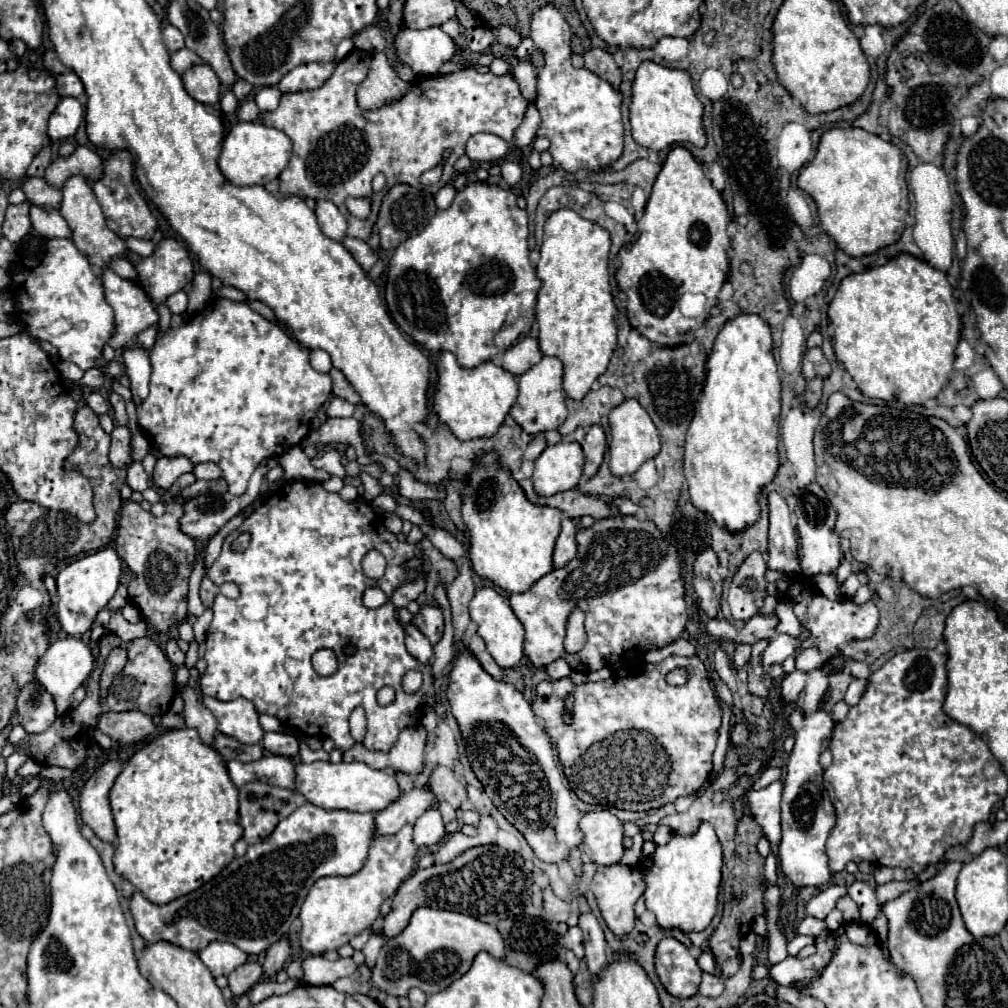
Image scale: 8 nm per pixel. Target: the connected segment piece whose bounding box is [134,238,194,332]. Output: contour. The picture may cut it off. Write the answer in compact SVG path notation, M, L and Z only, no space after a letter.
M164 238L164 240L158 242L154 254L148 256L148 258L138 260L134 264L134 268L136 268L136 274L138 274L140 288L148 294L148 298L156 306L156 312L160 314L160 320L158 320L160 322L160 332L166 332L170 328L170 316L172 316L172 312L164 306L164 300L170 294L176 294L178 290L182 290L184 284L194 278L194 268L192 268L192 260L188 256L188 250L180 242L176 242L174 238Z

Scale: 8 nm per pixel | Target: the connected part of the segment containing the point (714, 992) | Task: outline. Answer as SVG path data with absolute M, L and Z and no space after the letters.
M704 972L704 974L702 974L702 984L700 984L700 994L714 998L714 996L720 996L722 992L724 992L724 982L722 982L722 978Z

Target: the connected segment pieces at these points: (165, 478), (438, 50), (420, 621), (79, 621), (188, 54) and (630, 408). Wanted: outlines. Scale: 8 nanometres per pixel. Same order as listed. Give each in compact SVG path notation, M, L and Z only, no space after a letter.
M176 456L176 458L158 458L156 462L156 468L154 468L154 474L152 474L152 480L154 480L154 486L156 488L162 488L162 490L168 490L176 478L180 474L186 474L186 472L194 472L194 464L184 458L184 456Z
M438 26L426 30L402 28L396 38L396 54L414 74L434 76L444 62L456 56L456 44Z
M420 606L418 614L412 618L412 624L434 644L440 642L444 632L444 616L438 606Z
M112 546L102 548L84 558L78 558L58 572L56 576L56 590L58 590L56 618L66 634L76 636L76 634L84 634L90 630L96 614L102 608L106 608L106 604L116 594L116 588L120 584L120 574L122 574L122 562Z
M182 48L182 50L178 50L178 52L174 52L172 54L172 68L178 72L178 74L184 74L190 66L194 66L194 64L200 64L202 60L200 60L200 56L196 56L192 50L188 50L188 48Z
M624 400L620 406L612 408L608 414L610 422L610 470L616 476L632 476L646 460L660 452L660 436L650 420L648 412L638 404L638 400Z

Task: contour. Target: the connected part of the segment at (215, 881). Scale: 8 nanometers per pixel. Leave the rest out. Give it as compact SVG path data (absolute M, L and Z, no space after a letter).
M306 802L300 808L296 808L288 818L284 818L260 846L250 846L246 856L234 858L216 878L212 878L208 884L204 884L196 892L186 894L178 900L172 900L170 904L158 906L146 900L144 894L136 890L130 898L130 912L134 918L136 930L150 944L164 940L184 950L200 952L210 942L222 940L222 942L236 944L250 956L258 956L260 952L268 950L272 942L280 940L290 930L292 922L296 922L298 918L300 906L306 900L308 890L318 878L352 876L364 866L368 858L368 848L374 836L376 836L376 824L374 824L372 812L366 812L366 814L348 812L348 810L330 812Z

